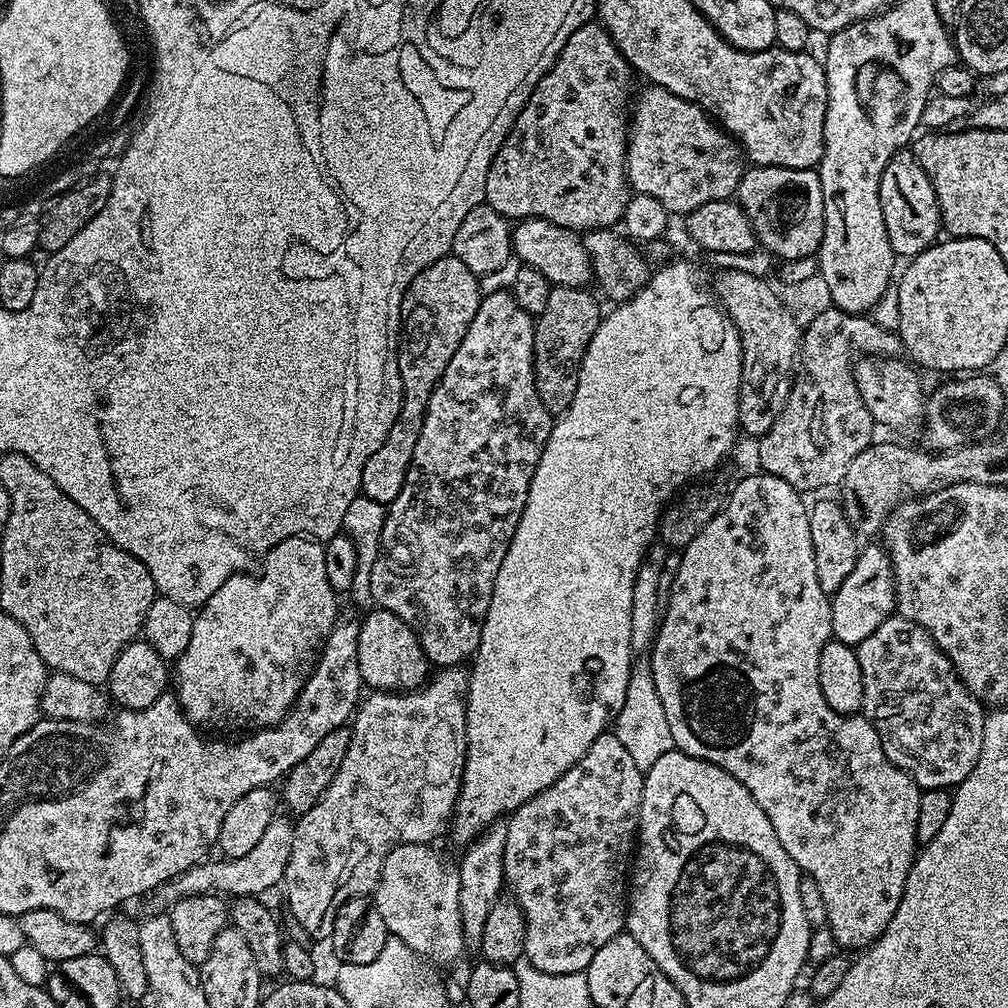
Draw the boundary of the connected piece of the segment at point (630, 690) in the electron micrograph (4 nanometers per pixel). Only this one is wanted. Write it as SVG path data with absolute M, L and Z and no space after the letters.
M637 659L632 666L632 673L626 686L626 702L622 710L614 716L614 734L622 746L634 758L640 772L646 773L662 754L673 751L674 745L670 734L670 722L666 722L666 709L662 707L662 698L654 686L654 674L647 659Z

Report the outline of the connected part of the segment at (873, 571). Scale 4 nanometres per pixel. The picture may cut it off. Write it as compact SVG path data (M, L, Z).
M879 543L872 544L869 548L868 545L861 547L858 562L854 562L854 570L850 570L846 582L842 582L838 591L831 593L830 599L832 634L843 644L860 644L893 615L894 581L888 557Z

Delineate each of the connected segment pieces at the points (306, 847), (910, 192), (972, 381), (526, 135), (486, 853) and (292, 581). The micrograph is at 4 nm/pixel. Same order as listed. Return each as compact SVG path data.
M464 666L455 668L441 668L427 682L412 691L373 691L372 696L365 695L361 699L350 724L352 741L346 750L346 758L342 758L342 766L338 766L338 774L334 774L334 782L318 798L318 802L304 816L295 821L293 830L293 846L290 851L289 861L286 862L282 889L288 899L288 908L292 916L309 932L318 939L327 941L334 930L334 918L342 901L355 896L371 897L376 891L376 884L382 874L382 862L386 854L397 844L426 844L431 845L432 840L439 838L449 827L452 813L456 811L456 801L460 799L460 783L464 773L464 759L466 758L466 700L468 699L468 673Z
M901 150L892 155L890 162L886 162L880 179L880 201L886 234L897 257L911 258L937 243L942 232L938 198L934 194L932 180L916 160L915 151Z
M964 374L959 378L948 378L941 388L933 392L931 389L924 406L922 429L923 443L933 453L953 452L976 440L987 440L999 428L1005 415L1004 392L998 381L984 375L988 374Z
M589 22L583 24L578 30L574 30L574 34L570 34L570 38L566 38L566 46L562 46L562 50L557 54L556 61L552 63L552 69L538 82L538 86L530 94L530 98L524 101L524 107L515 113L516 121L514 116L507 136L501 139L500 148L494 153L490 166L484 173L484 200L486 203L498 214L516 222L521 220L549 220L558 226L573 230L612 228L619 225L623 221L630 195L628 133L630 131L630 101L634 96L632 79L634 79L632 67L628 65L626 58L618 50L618 46L613 42L610 33L604 29L603 24Z
M497 822L484 829L475 840L469 840L463 849L464 857L458 860L458 906L462 910L462 930L464 943L469 949L479 949L482 942L482 930L486 926L486 918L490 910L505 891L504 882L504 850L506 848L507 823Z
M291 536L272 548L268 562L261 576L237 574L222 582L195 613L190 646L174 664L174 695L191 724L233 724L248 728L244 730L279 724L291 712L297 694L312 675L324 641L332 633L338 619L338 593L326 578L324 544L307 536Z

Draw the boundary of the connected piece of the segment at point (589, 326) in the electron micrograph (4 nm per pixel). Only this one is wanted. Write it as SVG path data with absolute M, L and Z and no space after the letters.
M553 287L546 302L546 310L542 310L542 314L534 320L536 389L538 398L542 398L542 406L546 406L546 410L553 414L566 411L570 402L574 402L574 390L578 390L580 363L590 346L590 338L594 338L602 319L600 304L588 291L587 287Z

